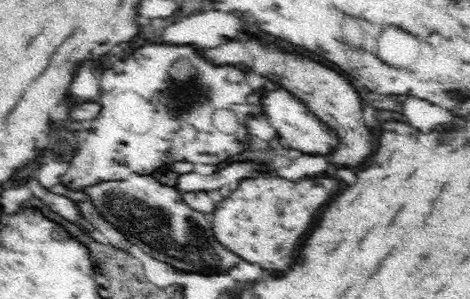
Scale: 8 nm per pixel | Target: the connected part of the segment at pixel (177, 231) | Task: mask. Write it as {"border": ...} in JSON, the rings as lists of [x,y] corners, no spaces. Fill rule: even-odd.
{"border":[[[132,173],[125,179],[90,185],[83,192],[102,214],[102,218],[119,230],[130,243],[166,264],[186,270],[186,274],[228,271],[239,263],[240,257],[215,239],[209,214],[188,207],[179,190],[158,183],[152,176]]]}

